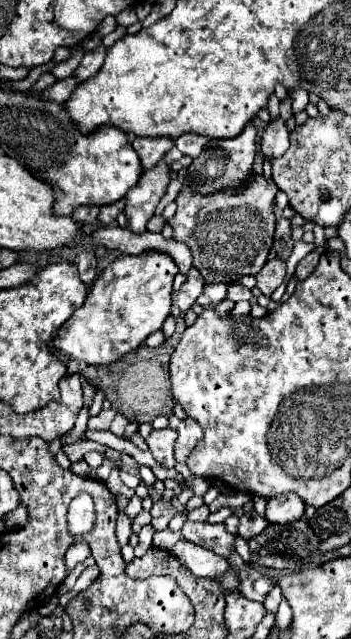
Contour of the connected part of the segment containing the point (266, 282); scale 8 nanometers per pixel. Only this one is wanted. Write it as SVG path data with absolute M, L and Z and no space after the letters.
M273 257L271 261L265 263L265 267L255 275L257 287L261 289L263 295L271 295L285 281L285 275L287 275L285 269L287 269L287 263L281 257Z

